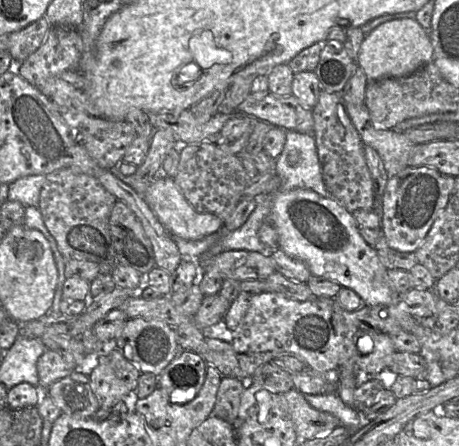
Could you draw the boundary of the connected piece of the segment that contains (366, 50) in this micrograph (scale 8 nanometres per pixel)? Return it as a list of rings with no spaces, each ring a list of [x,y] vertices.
[[[394,19],[367,34],[355,60],[368,82],[383,78],[401,78],[422,68],[433,59],[429,36],[415,19]]]

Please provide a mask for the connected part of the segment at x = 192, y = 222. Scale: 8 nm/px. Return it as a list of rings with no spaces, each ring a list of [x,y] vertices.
[[[163,173],[151,182],[144,194],[144,199],[172,236],[200,240],[218,232],[223,227],[224,222],[215,214],[197,212],[176,186],[173,178]]]

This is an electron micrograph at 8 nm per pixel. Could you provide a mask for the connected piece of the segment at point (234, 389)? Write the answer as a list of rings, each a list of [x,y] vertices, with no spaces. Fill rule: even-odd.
[[[222,377],[216,395],[213,415],[233,425],[239,412],[241,397],[247,381],[239,378]]]

